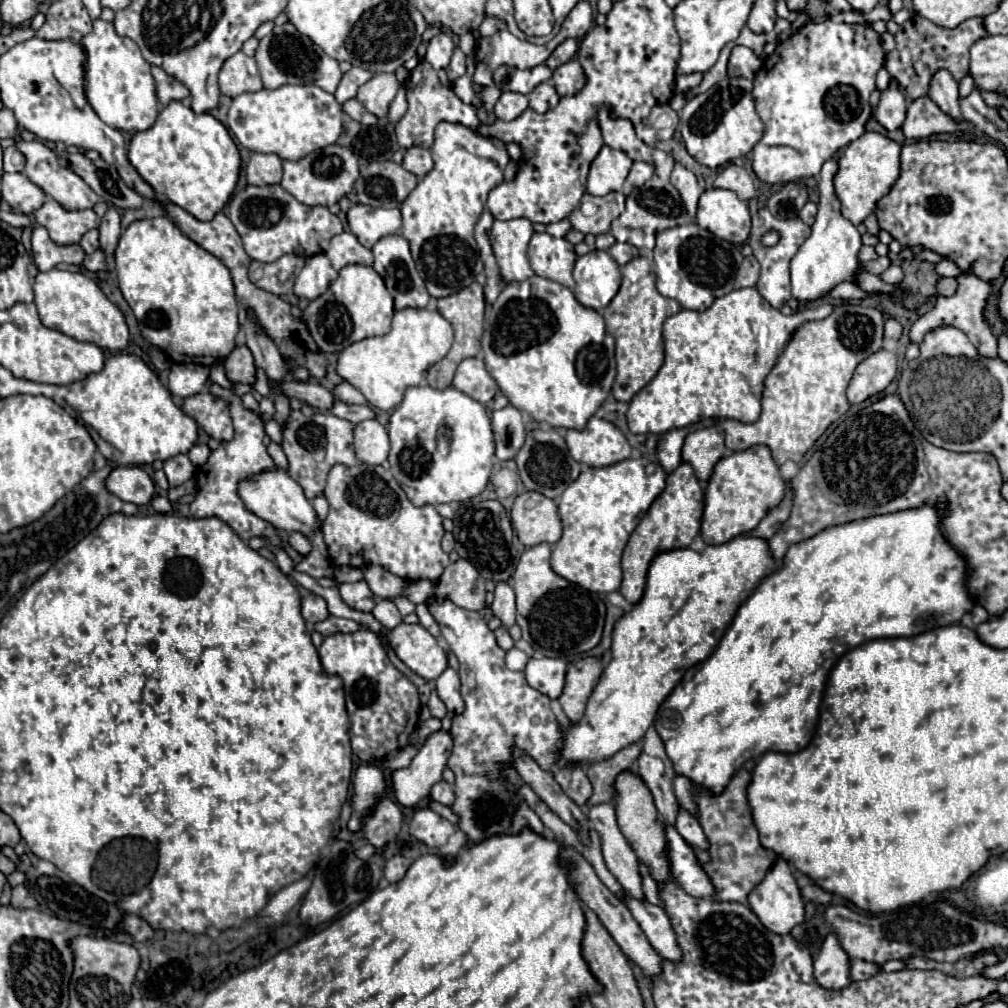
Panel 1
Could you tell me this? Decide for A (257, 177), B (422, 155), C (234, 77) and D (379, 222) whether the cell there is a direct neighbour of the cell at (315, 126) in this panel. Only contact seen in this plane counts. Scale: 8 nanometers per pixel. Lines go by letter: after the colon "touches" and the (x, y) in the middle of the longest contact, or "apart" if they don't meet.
A: touches (270, 153)
B: apart
C: touches (247, 92)
D: apart

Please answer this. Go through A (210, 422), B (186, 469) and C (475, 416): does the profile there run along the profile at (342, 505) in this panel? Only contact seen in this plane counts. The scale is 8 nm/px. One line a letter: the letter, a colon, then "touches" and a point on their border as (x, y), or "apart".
A: apart
B: apart
C: touches (404, 490)

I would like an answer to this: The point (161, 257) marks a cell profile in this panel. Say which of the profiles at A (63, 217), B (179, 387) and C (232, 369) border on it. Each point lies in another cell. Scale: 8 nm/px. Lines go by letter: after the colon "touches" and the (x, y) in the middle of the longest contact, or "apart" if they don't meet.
A: apart
B: touches (191, 363)
C: touches (228, 354)

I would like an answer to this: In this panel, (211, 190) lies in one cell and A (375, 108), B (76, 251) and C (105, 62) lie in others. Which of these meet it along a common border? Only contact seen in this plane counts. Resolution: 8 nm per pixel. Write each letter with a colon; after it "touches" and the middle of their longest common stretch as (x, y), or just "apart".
A: apart
B: apart
C: touches (150, 126)

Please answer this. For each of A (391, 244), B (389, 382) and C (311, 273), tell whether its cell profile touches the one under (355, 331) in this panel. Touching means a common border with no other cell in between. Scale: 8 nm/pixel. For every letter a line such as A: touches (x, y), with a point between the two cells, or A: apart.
A: touches (384, 285)
B: touches (373, 335)
C: touches (324, 292)

